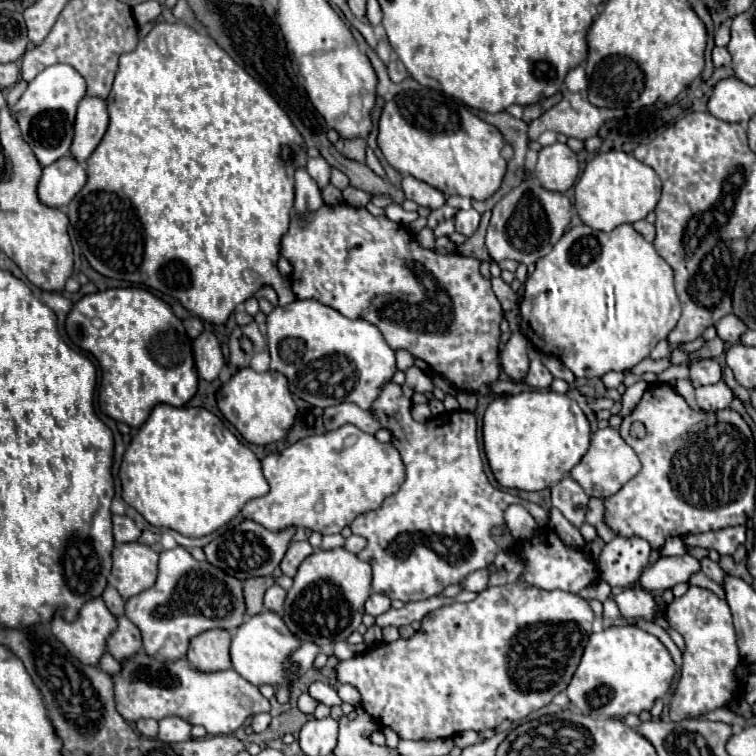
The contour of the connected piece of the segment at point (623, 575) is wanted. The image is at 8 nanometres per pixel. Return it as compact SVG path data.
M615 536L609 544L605 544L599 556L599 572L601 578L611 586L637 586L641 572L649 558L649 544L643 538L621 538Z

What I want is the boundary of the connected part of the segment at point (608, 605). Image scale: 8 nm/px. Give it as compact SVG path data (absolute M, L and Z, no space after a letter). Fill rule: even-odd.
M607 598L603 602L603 618L601 618L601 624L603 628L611 628L615 624L629 624L629 620L621 614L617 602L613 598Z

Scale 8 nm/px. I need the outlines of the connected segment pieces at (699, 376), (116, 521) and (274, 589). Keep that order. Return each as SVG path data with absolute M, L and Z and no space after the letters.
M715 358L691 364L689 372L691 372L693 386L699 386L699 384L717 384L721 380L721 376L723 376L721 374L721 366L719 366L719 362Z
M113 516L113 536L117 544L135 542L141 536L141 530L129 516Z
M273 584L267 592L265 592L265 608L273 610L273 612L281 612L283 604L287 598L287 590L283 590L279 584Z

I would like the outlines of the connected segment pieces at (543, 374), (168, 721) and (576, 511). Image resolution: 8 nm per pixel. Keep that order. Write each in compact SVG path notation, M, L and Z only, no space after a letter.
M529 344L529 358L531 358L531 368L529 374L525 376L525 384L531 388L549 388L553 382L553 374L545 368L545 364L541 362L541 352L533 348L533 344Z
M169 716L159 720L159 740L163 742L183 742L191 738L191 724L181 716Z
M565 476L559 484L551 488L551 500L553 506L575 526L581 528L585 524L585 512L587 512L587 500L589 496L573 482L571 476Z

